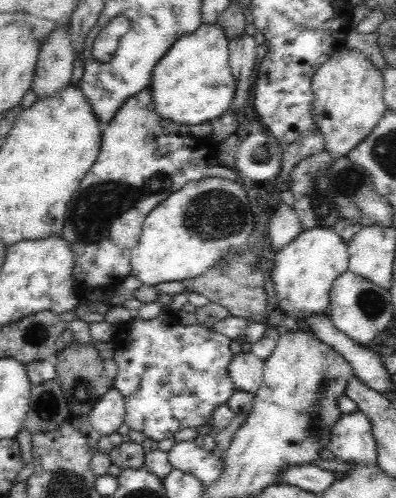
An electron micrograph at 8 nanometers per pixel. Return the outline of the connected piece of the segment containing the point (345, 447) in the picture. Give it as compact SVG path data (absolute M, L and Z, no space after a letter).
M359 410L339 414L330 429L328 449L349 464L376 463L375 440L369 420Z

